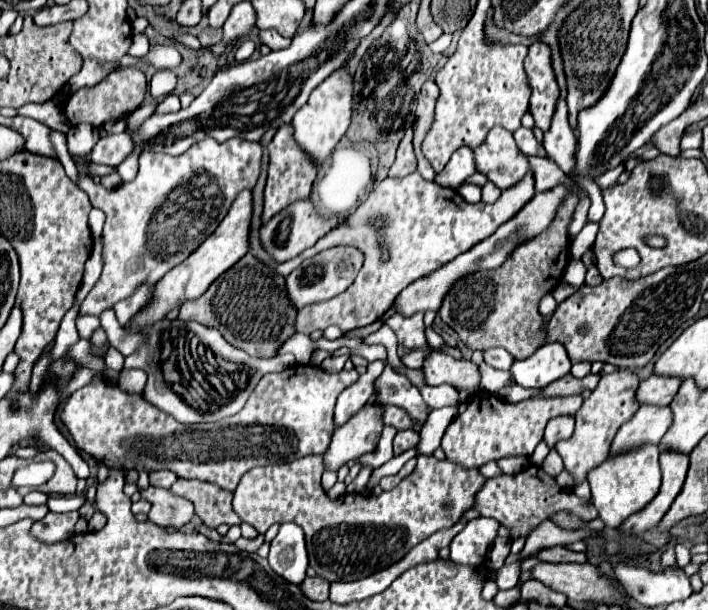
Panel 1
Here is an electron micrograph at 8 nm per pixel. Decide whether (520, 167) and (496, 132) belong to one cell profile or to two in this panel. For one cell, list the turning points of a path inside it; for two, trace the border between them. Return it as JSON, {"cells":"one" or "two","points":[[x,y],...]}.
{"cells":"one","points":[[516,162]]}

